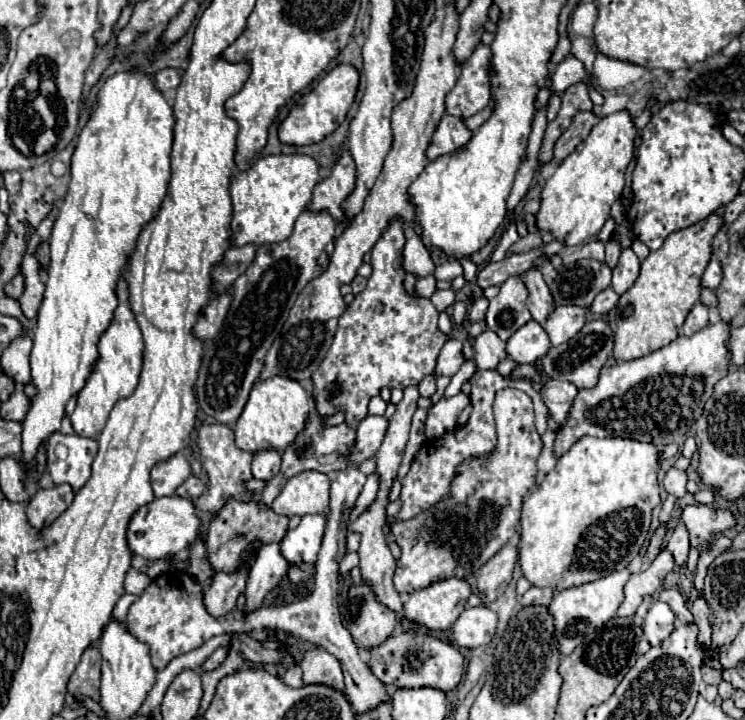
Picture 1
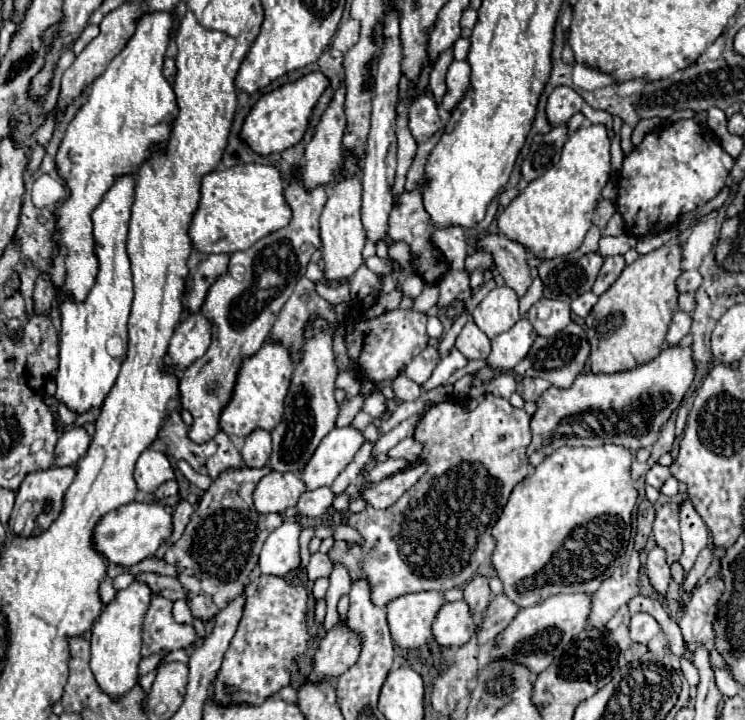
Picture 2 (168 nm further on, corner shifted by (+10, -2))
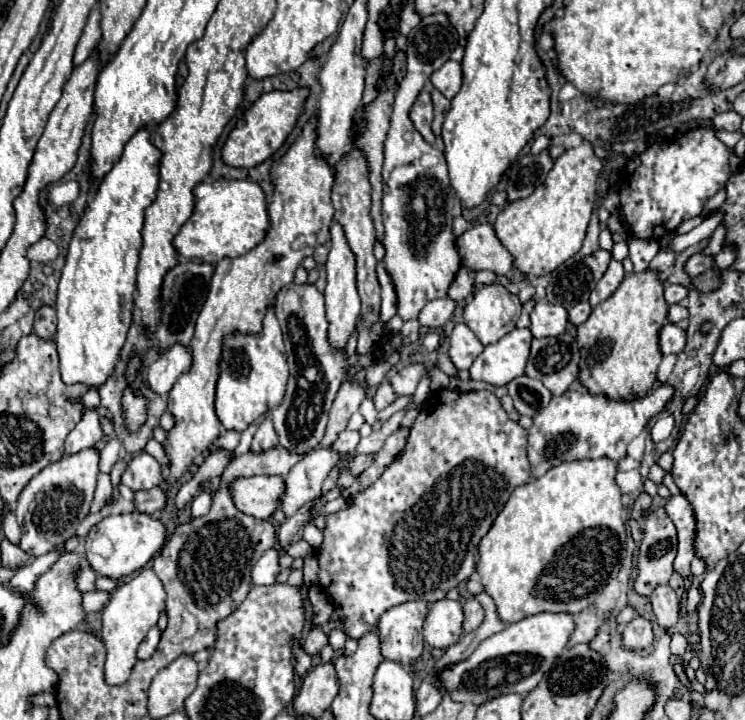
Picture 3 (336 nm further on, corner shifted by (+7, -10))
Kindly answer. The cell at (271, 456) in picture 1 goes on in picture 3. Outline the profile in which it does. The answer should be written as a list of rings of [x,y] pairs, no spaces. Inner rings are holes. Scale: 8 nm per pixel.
[[[266,418],[266,420],[258,426],[258,430],[256,430],[256,434],[254,434],[252,450],[254,450],[254,452],[260,452],[260,450],[268,450],[268,448],[272,448],[272,446],[276,446],[276,444],[278,444],[278,434],[276,434],[276,430],[274,430],[274,426],[272,426],[272,420]]]

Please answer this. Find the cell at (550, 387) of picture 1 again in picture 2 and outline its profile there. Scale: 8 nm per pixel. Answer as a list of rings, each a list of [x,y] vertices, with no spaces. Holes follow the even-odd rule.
[[[523,378],[523,380],[519,382],[519,386],[517,386],[517,392],[523,396],[525,402],[527,402],[527,400],[533,400],[533,402],[535,402],[549,386],[551,386],[551,384],[545,382],[545,380],[541,380],[541,378]]]

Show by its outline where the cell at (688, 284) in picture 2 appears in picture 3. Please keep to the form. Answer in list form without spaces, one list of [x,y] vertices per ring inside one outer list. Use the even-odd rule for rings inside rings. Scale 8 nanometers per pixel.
[[[664,284],[664,300],[668,304],[678,304],[682,298],[686,298],[688,290],[684,286],[678,286],[678,284]]]

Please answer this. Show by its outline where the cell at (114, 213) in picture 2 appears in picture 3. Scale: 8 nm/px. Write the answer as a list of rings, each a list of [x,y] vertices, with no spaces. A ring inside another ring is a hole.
[[[140,128],[124,146],[120,160],[102,178],[96,196],[86,206],[74,230],[56,300],[56,346],[66,384],[84,382],[98,388],[114,372],[132,322],[132,294],[136,290],[144,210],[156,200],[160,158],[162,152],[152,144],[150,130]]]

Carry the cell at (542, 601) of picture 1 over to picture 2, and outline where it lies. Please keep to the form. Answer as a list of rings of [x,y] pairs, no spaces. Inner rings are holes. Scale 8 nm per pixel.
[[[495,596],[489,602],[487,616],[483,620],[483,628],[481,628],[481,632],[477,632],[479,644],[493,642],[497,638],[497,634],[501,634],[501,630],[505,630],[505,626],[509,626],[509,622],[513,622],[513,618],[519,610],[521,608],[515,602],[509,602],[509,598]]]

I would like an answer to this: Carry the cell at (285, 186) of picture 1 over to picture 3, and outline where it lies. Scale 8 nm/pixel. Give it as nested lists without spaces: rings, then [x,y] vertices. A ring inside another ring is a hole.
[[[220,180],[200,182],[194,188],[194,212],[180,228],[172,246],[178,256],[194,262],[216,264],[222,258],[242,256],[262,242],[268,230],[268,210],[264,192],[258,184],[248,180]]]

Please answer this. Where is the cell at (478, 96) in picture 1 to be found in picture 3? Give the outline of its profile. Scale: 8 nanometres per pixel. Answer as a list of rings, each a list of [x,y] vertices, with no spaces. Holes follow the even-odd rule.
[[[454,60],[444,62],[444,66],[432,72],[430,76],[430,84],[436,90],[440,90],[446,98],[456,96],[456,90],[460,90],[460,82],[462,82],[462,70],[460,70],[460,64]]]

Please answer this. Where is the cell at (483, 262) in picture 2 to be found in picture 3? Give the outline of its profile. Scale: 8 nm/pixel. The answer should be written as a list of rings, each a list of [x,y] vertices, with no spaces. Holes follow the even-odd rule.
[[[460,268],[452,286],[448,288],[448,298],[452,298],[454,302],[466,300],[468,294],[472,292],[472,286],[474,286],[474,272],[468,268]]]

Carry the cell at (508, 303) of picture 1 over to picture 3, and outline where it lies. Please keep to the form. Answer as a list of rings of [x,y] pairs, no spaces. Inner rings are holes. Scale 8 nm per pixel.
[[[502,284],[476,288],[472,300],[464,306],[464,320],[478,340],[486,346],[498,342],[504,334],[516,328],[522,304]]]

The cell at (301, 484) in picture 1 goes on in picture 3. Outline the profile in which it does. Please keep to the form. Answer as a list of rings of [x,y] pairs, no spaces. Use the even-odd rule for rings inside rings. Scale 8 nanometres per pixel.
[[[282,476],[234,478],[228,488],[232,494],[232,502],[240,512],[266,520],[272,518],[274,510],[278,508],[280,494],[284,492],[284,478]]]

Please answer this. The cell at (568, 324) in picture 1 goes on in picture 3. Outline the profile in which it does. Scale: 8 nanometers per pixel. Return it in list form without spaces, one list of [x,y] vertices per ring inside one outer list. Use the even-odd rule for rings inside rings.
[[[538,302],[530,312],[530,330],[534,338],[560,336],[568,324],[568,312],[564,306],[554,306],[550,302]]]

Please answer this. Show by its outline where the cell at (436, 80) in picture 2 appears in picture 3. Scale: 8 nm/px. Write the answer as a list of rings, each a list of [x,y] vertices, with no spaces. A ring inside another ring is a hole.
[[[436,88],[430,92],[432,94],[432,100],[434,100],[434,120],[432,120],[432,132],[434,136],[440,136],[440,128],[442,128],[442,122],[444,122],[444,114],[448,112],[450,108],[450,100],[444,98]]]

